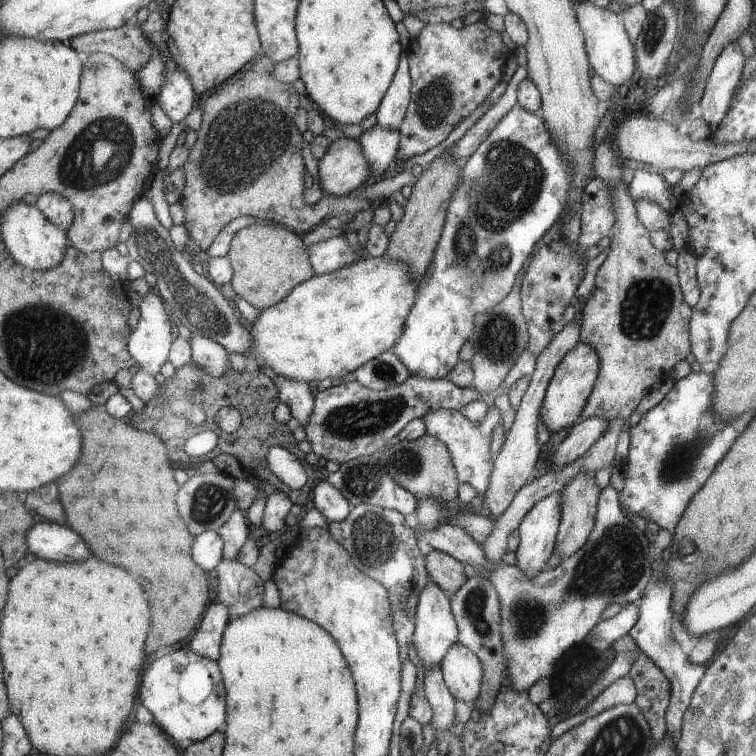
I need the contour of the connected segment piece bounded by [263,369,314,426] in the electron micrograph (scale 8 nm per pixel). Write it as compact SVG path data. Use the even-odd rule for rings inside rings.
M269 369L263 370L277 384L279 403L289 407L291 416L305 426L309 420L313 406L313 391L310 391L306 382L295 379L280 377L273 374Z

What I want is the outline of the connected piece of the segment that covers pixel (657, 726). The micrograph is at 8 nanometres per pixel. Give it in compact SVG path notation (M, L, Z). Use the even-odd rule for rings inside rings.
M638 652L630 666L629 677L636 694L633 703L651 728L652 744L666 734L664 714L670 699L670 686L663 673L650 658Z

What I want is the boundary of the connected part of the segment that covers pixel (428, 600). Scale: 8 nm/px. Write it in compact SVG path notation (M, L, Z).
M428 578L417 599L415 632L412 634L411 642L424 672L428 668L438 666L443 660L444 654L456 642L456 634L456 619L452 614L451 600L440 587Z

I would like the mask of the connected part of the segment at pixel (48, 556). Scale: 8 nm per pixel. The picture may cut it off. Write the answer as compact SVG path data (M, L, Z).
M48 521L35 524L28 532L27 540L30 552L39 559L74 563L91 556L87 540L61 523Z

